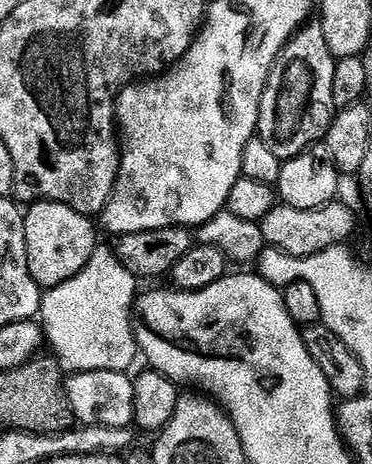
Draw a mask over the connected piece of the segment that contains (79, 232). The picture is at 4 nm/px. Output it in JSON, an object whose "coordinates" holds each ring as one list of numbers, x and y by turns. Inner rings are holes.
{"coordinates":[[38,201,36,205,25,214,27,260,31,276,42,288,60,288,82,274,89,265,91,256,99,248,98,227,93,227,89,223,92,221,86,215,79,214,58,202]]}

